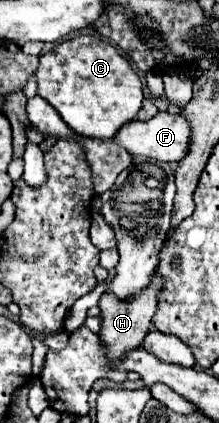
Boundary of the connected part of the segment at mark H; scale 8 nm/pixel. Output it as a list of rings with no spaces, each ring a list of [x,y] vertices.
[[[156,273],[150,281],[150,285],[138,295],[138,297],[132,297],[128,303],[122,303],[118,301],[112,293],[104,293],[102,299],[100,299],[100,315],[102,315],[102,327],[100,327],[100,341],[102,341],[102,347],[104,347],[104,353],[106,353],[106,359],[112,363],[112,365],[118,365],[124,361],[124,357],[134,351],[134,347],[142,347],[142,341],[148,333],[148,327],[150,327],[150,321],[152,321],[152,315],[156,313],[156,293],[158,289],[162,287],[162,279],[160,275]]]

